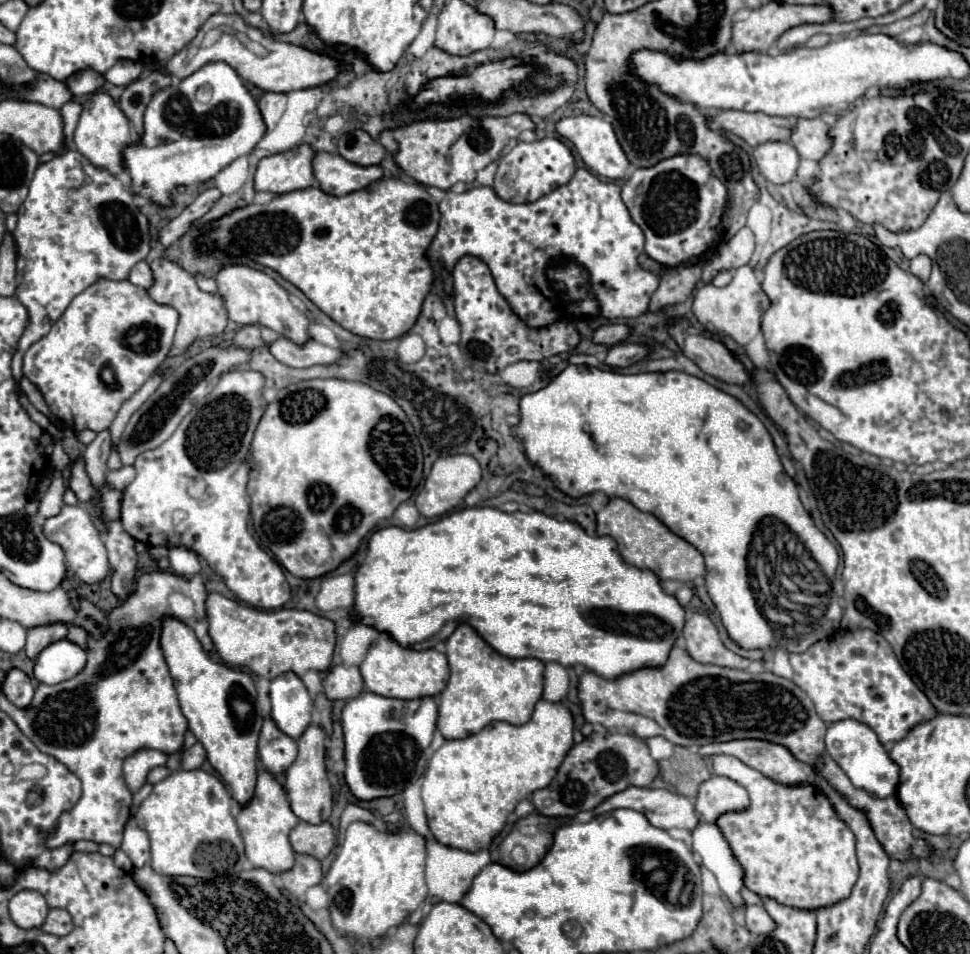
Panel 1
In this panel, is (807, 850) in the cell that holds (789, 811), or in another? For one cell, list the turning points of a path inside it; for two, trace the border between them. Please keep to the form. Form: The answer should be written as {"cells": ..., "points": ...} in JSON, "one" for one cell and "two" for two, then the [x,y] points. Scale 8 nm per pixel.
{"cells":"one","points":[[783,826],[808,843]]}

